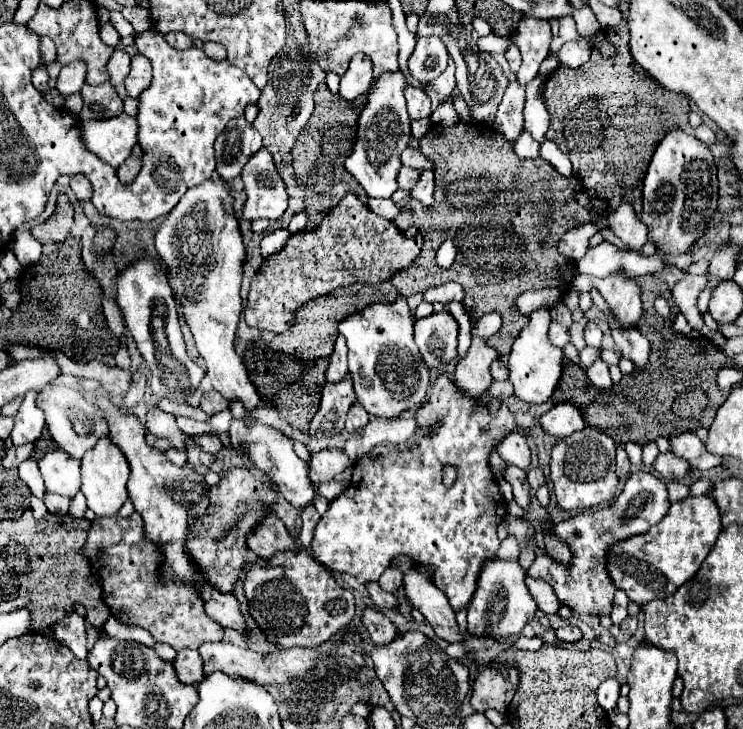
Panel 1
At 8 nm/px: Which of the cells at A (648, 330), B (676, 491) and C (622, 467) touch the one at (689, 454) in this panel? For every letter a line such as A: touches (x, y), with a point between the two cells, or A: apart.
A: touches (678, 433)
B: apart
C: apart

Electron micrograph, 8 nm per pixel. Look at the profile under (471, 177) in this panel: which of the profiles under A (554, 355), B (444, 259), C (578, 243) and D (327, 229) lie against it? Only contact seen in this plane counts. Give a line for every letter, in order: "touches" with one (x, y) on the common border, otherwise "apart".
A: touches (517, 337)
B: touches (437, 251)
C: touches (562, 236)
D: touches (415, 257)

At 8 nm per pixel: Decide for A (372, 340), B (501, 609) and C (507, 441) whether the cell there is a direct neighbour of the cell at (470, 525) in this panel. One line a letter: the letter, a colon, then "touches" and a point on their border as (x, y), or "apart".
A: touches (424, 400)
B: touches (477, 580)
C: touches (503, 436)

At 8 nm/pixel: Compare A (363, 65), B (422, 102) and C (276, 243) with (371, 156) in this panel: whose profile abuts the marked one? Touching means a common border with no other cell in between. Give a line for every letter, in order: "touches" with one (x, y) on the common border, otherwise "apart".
A: touches (369, 85)
B: touches (406, 103)
C: apart

